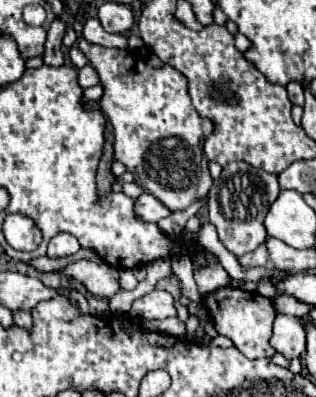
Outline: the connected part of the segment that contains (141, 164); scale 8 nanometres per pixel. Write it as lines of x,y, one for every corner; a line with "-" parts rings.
85,37
77,41
77,47
89,57
89,63
99,73
101,85
105,89
103,97
99,99
99,105
111,119
115,129
115,159
121,161
127,167
127,171
135,175
135,183
141,185
147,193
155,195
163,205
169,205
169,209
173,211
187,209
193,201
205,197
213,179
207,169
209,161
203,155
203,143
213,127
211,121
201,119
199,113
193,109
185,77
181,77
181,73
177,73
177,69
169,65
153,69
145,63
143,57
129,49
107,49
101,45
93,45

